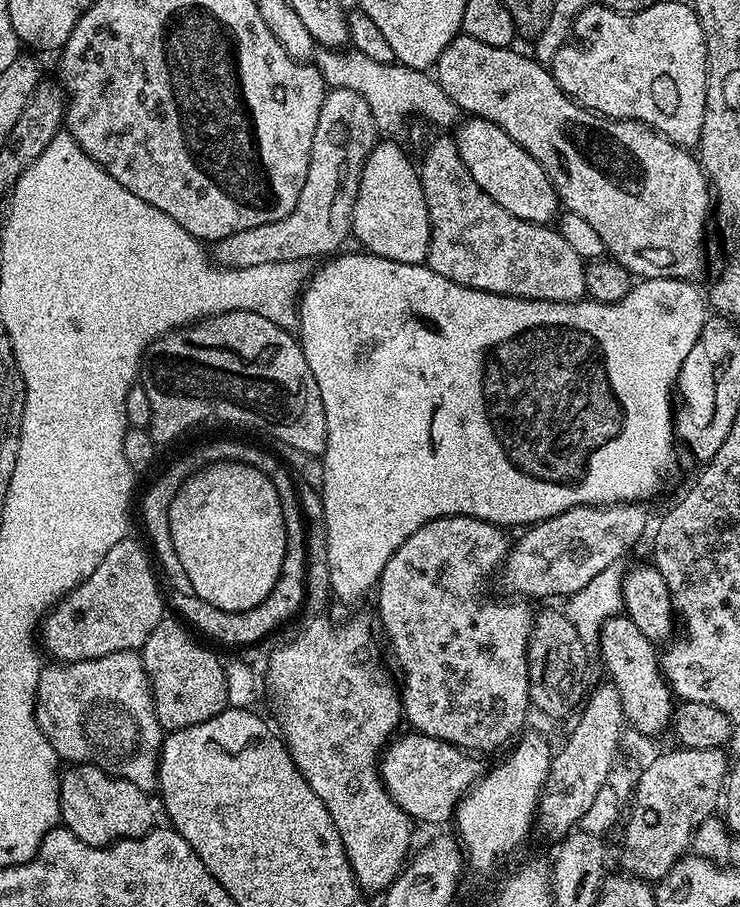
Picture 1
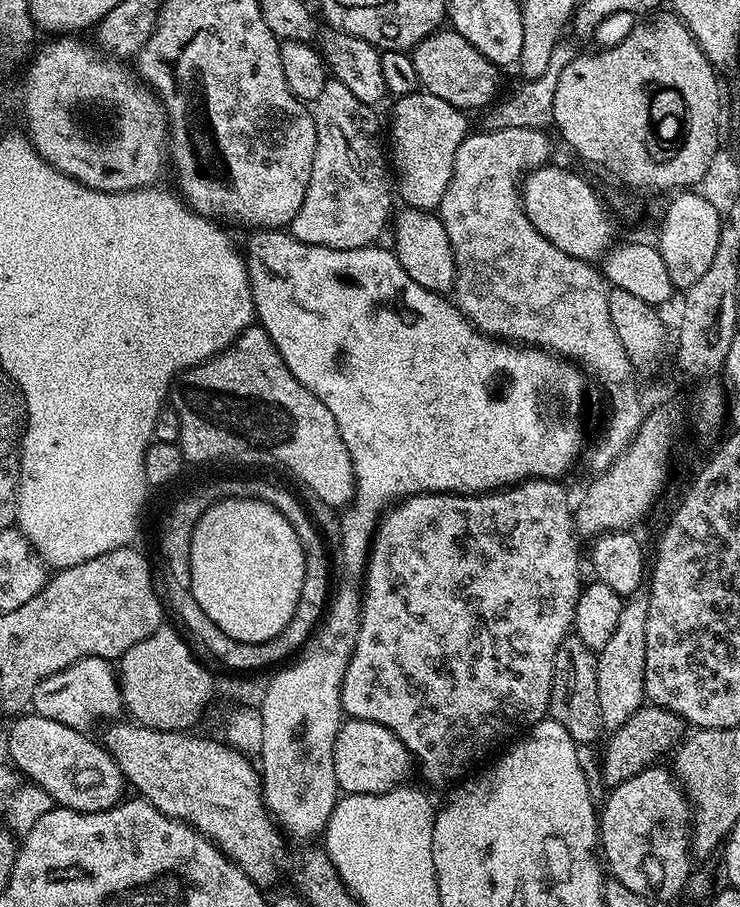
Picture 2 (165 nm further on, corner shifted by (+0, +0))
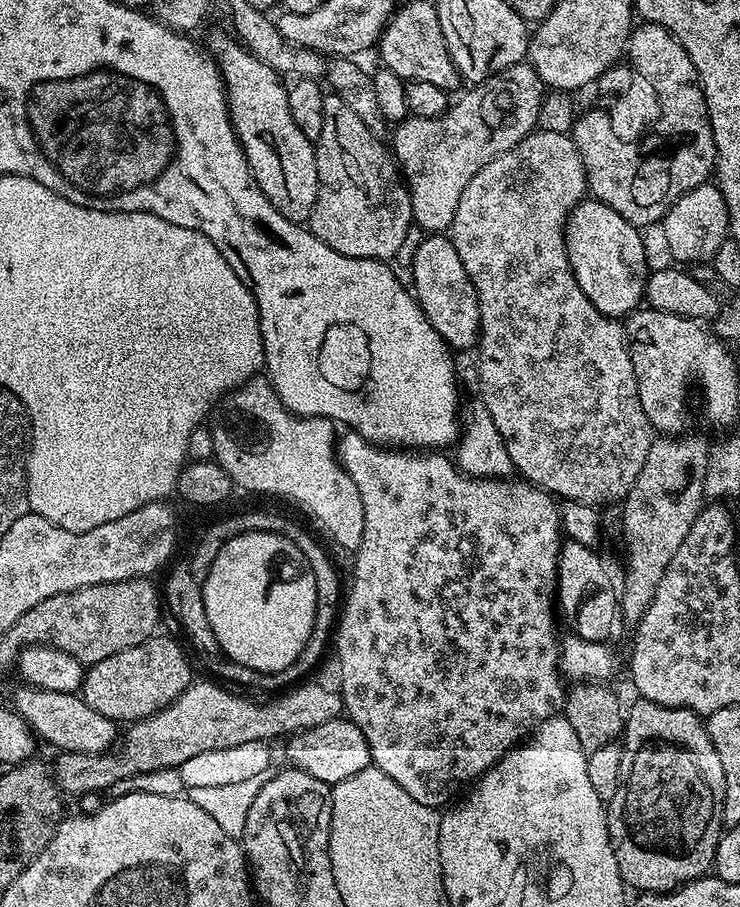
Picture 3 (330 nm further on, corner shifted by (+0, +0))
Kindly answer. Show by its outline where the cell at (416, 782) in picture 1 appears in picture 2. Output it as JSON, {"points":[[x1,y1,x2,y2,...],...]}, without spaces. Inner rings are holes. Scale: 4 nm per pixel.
{"points":[[345,719,334,742,334,778,341,793,382,794,399,788,414,776,414,758,386,726,378,722]]}

